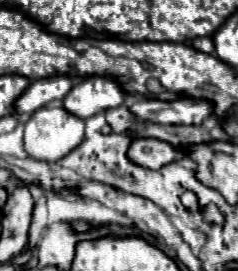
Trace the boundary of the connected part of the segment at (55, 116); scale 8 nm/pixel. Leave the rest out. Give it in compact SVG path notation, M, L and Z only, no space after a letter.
M63 106L55 108L39 108L31 114L29 122L25 124L25 152L35 160L57 162L67 156L73 148L77 148L85 138L85 120L67 112Z

